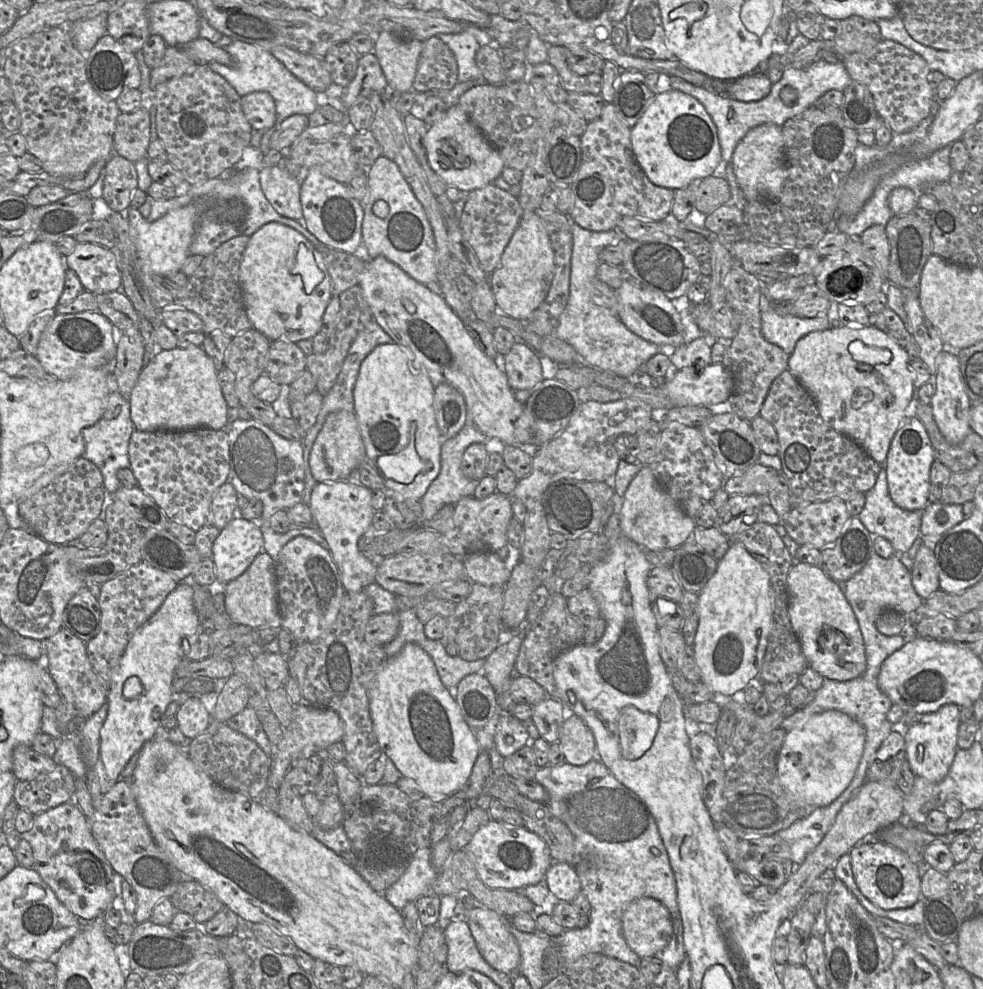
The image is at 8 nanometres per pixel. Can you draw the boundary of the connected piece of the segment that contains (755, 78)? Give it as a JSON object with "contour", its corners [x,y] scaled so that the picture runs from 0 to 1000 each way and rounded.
{"contour":[[[763,74],[745,82],[738,96],[754,103],[769,103],[778,99],[784,88],[780,74]]]}

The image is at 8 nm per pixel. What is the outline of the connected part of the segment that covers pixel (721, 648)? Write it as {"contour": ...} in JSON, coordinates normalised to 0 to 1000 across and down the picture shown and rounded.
{"contour":[[[747,547],[710,604],[711,631],[705,654],[713,689],[728,703],[745,704],[757,698],[774,676],[786,624],[782,580],[755,549]]]}

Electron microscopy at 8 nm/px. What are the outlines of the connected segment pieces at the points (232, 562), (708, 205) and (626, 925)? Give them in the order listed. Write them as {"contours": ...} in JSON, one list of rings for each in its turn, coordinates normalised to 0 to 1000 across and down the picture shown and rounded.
{"contours":[[[[244,521],[237,523],[224,537],[216,553],[221,592],[226,593],[247,580],[267,557],[269,557],[269,545],[263,528],[250,526]]],[[[721,178],[713,181],[708,192],[706,209],[716,217],[740,206],[744,201],[743,189],[738,180]]],[[[652,908],[643,912],[634,923],[633,942],[640,959],[652,970],[666,968],[680,956],[685,934],[673,913]]]]}

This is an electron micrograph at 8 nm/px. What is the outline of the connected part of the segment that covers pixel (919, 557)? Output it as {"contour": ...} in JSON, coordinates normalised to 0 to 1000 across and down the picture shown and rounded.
{"contour":[[[942,551],[934,554],[926,579],[930,597],[940,607],[956,596],[951,559]]]}

